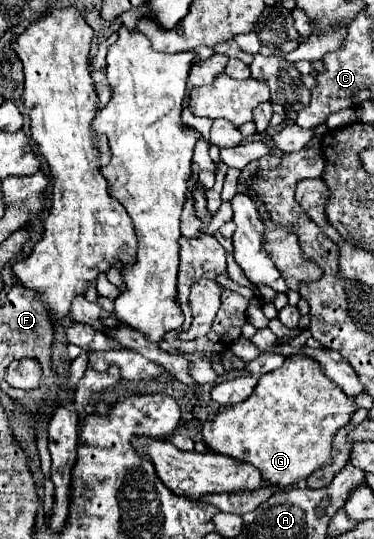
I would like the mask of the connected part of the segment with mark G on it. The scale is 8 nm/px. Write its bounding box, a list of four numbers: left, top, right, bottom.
[201,354,357,488]

